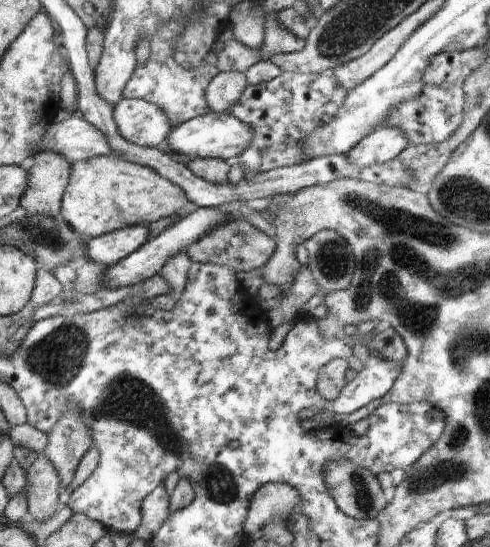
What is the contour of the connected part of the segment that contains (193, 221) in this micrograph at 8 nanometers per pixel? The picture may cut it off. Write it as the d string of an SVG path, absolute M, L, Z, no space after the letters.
M198 208L188 214L185 218L180 218L174 222L155 238L148 238L142 247L127 255L124 260L118 261L117 264L105 267L102 277L96 278L95 291L98 290L115 290L131 285L141 284L144 280L150 279L153 275L159 273L164 267L170 256L176 255L181 249L187 248L194 241L198 241L202 234L205 234L210 228L219 226L227 222L228 218L234 218L232 215L224 213L218 208Z

